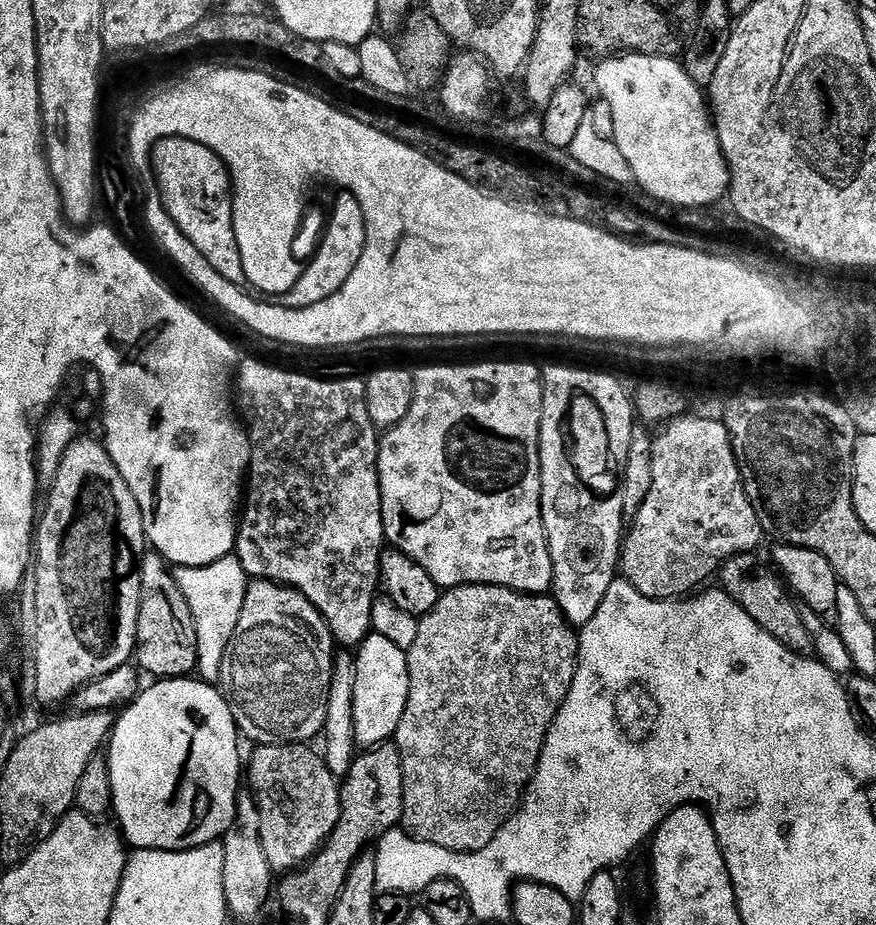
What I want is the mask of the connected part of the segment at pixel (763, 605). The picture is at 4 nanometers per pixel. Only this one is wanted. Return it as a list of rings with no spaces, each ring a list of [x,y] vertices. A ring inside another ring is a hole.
[[[751,552],[731,556],[718,573],[719,587],[729,596],[733,596],[738,606],[742,606],[742,610],[746,610],[746,614],[750,614],[750,618],[754,618],[754,622],[758,622],[758,626],[766,630],[766,634],[782,642],[782,646],[786,646],[792,652],[811,653],[812,639],[804,625],[804,617],[797,601],[790,595],[783,579],[767,563],[764,565],[758,557],[759,555]]]

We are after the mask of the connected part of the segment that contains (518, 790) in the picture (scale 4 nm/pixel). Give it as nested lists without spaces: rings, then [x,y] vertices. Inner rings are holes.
[[[463,584],[457,588],[441,591],[438,602],[430,614],[419,617],[418,639],[414,646],[406,649],[408,653],[408,701],[402,714],[402,722],[398,722],[398,730],[394,742],[402,758],[402,774],[404,775],[404,819],[403,827],[415,840],[434,842],[434,846],[442,846],[451,852],[477,852],[498,834],[513,812],[524,799],[524,792],[532,781],[536,767],[542,754],[542,746],[558,710],[564,704],[566,694],[574,682],[576,665],[580,663],[580,637],[577,629],[569,624],[555,598],[548,594],[525,594],[515,592],[512,588],[503,588],[493,584]]]

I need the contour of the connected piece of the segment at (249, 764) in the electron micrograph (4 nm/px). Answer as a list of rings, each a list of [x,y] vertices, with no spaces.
[[[267,742],[261,748],[256,748],[252,752],[252,757],[246,760],[246,784],[250,787],[250,794],[256,799],[258,806],[258,814],[260,815],[260,837],[262,838],[262,850],[266,850],[266,858],[270,862],[273,873],[287,874],[312,859],[319,852],[322,845],[328,840],[328,836],[334,830],[334,826],[338,826],[338,818],[340,817],[340,785],[341,781],[334,774],[330,774],[330,770],[326,766],[323,755],[319,751],[316,752],[304,742]]]

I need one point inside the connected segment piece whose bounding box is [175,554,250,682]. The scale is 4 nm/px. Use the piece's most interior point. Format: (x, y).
(215, 593)

